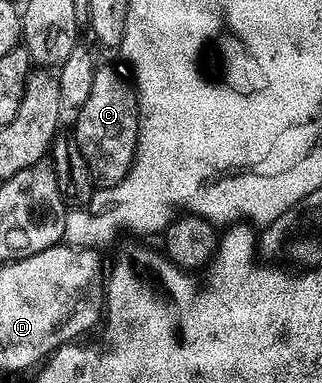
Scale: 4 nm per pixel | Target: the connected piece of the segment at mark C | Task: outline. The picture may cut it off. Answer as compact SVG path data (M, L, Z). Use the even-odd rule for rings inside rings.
M100 64L93 75L93 88L89 99L80 105L75 117L73 136L85 163L91 172L91 180L101 189L108 189L125 179L135 161L135 148L139 139L139 94L111 65Z

